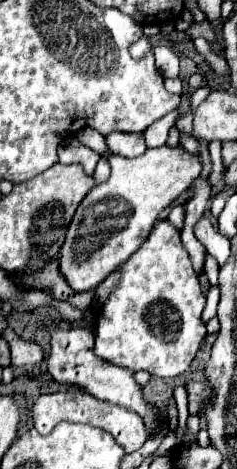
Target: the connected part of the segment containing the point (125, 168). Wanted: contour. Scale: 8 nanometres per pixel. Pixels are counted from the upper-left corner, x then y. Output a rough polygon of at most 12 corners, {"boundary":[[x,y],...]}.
{"boundary":[[166,144],[112,154],[78,206],[60,272],[94,290],[142,246],[156,216],[200,176],[200,156]]}

